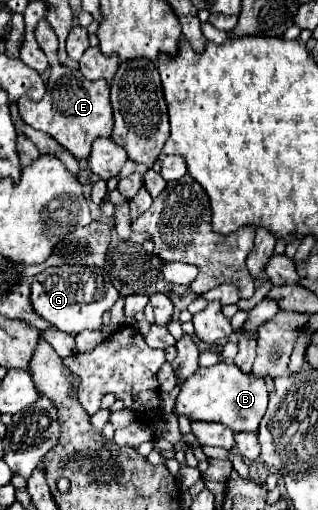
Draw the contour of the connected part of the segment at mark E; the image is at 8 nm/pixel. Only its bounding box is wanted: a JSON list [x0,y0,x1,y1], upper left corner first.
[18,60,112,158]

